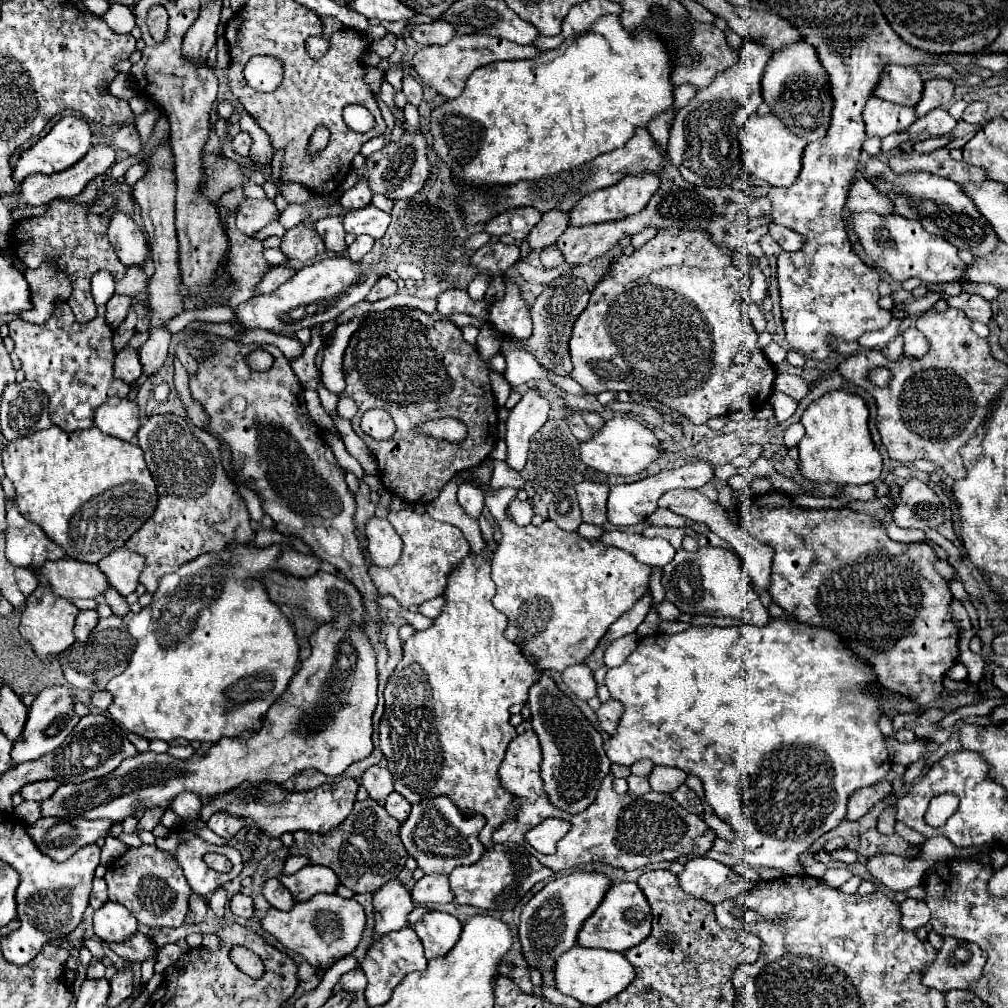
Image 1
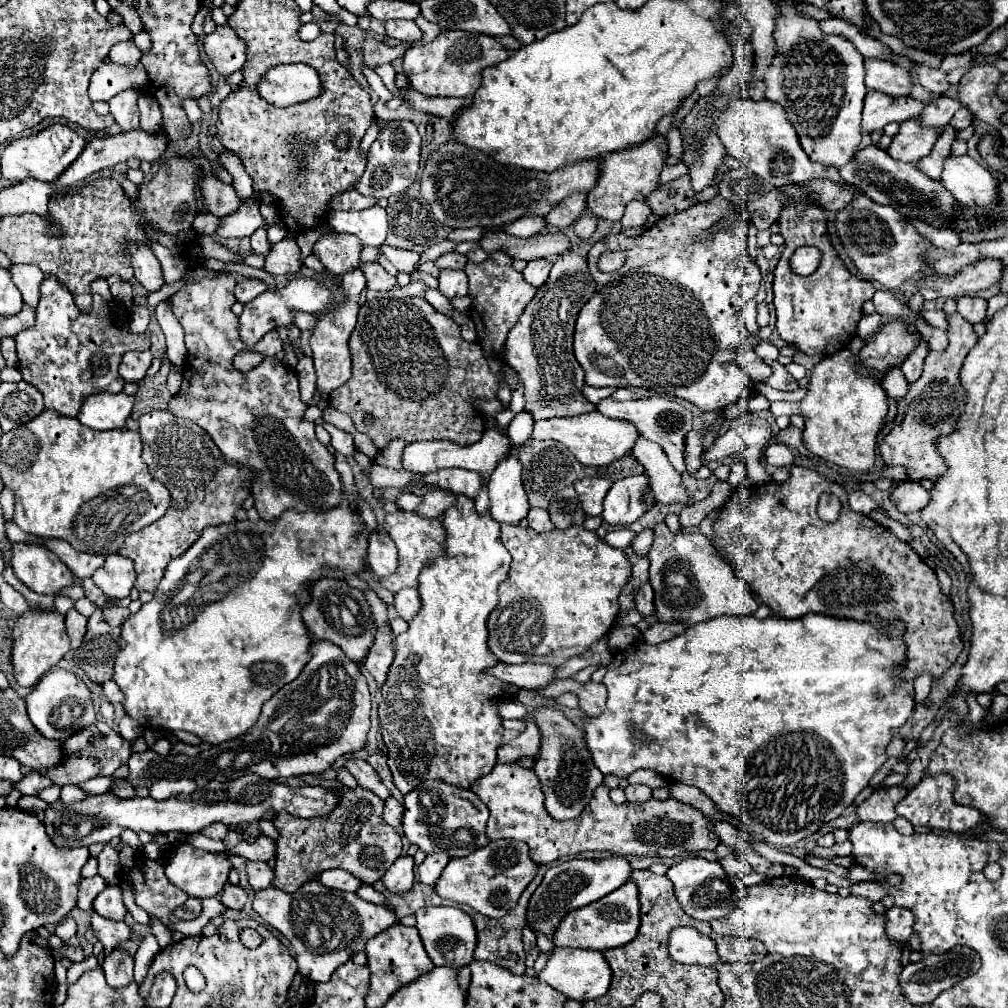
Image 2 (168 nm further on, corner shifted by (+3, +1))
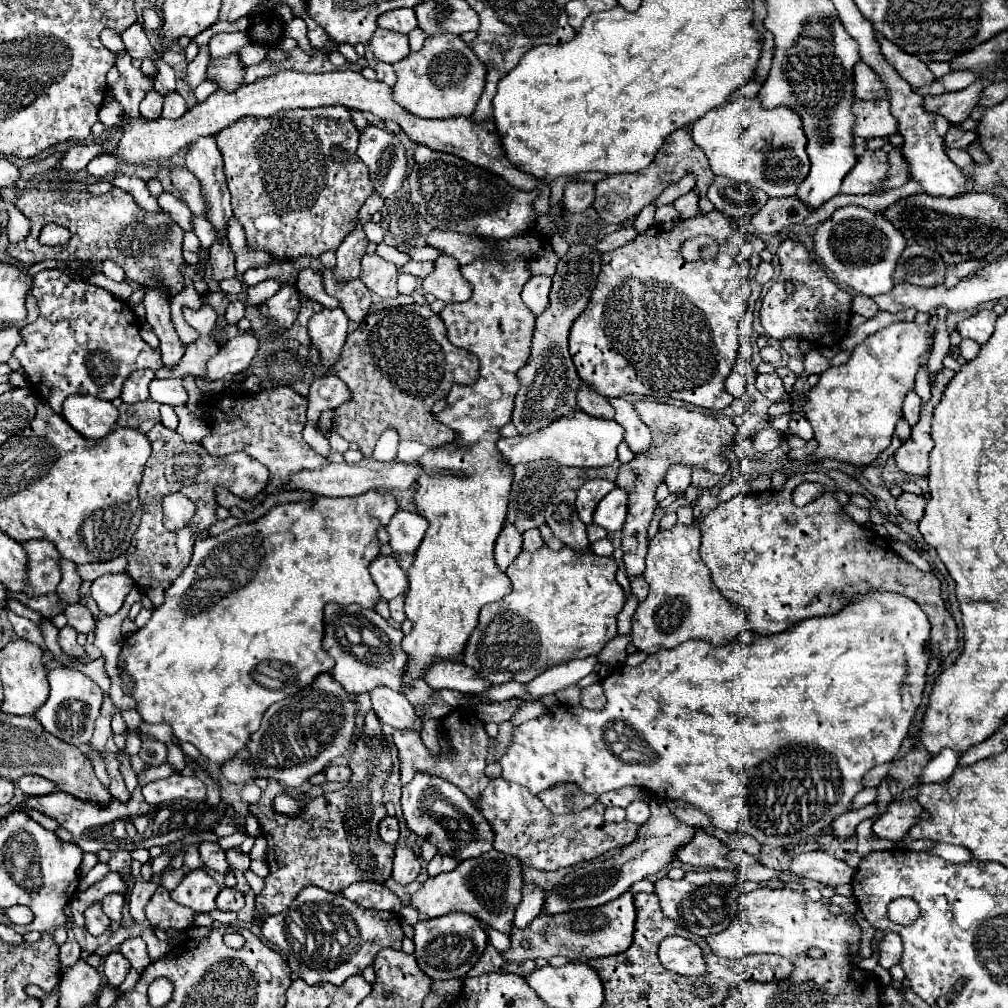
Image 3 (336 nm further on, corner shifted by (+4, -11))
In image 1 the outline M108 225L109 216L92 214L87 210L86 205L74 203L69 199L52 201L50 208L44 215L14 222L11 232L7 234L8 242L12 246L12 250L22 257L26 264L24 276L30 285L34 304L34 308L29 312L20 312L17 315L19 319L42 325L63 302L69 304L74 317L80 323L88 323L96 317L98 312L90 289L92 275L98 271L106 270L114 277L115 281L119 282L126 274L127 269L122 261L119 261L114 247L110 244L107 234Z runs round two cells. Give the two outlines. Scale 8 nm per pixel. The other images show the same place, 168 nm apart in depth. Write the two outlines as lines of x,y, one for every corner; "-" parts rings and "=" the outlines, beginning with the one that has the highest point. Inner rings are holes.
65,199
52,201
44,215
14,222
11,232
7,234
12,250
22,257
26,268
35,269
46,261
55,260
60,268
67,271
73,287
68,304
80,323
92,321
98,313
90,289
92,275
106,270
119,282
126,274
127,267
119,261
114,247
110,244
108,225
109,216
92,214
86,205
=
55,260
46,261
35,269
26,268
24,276
30,285
34,308
20,312
17,317
42,325
56,312
58,305
69,302
73,291
72,279

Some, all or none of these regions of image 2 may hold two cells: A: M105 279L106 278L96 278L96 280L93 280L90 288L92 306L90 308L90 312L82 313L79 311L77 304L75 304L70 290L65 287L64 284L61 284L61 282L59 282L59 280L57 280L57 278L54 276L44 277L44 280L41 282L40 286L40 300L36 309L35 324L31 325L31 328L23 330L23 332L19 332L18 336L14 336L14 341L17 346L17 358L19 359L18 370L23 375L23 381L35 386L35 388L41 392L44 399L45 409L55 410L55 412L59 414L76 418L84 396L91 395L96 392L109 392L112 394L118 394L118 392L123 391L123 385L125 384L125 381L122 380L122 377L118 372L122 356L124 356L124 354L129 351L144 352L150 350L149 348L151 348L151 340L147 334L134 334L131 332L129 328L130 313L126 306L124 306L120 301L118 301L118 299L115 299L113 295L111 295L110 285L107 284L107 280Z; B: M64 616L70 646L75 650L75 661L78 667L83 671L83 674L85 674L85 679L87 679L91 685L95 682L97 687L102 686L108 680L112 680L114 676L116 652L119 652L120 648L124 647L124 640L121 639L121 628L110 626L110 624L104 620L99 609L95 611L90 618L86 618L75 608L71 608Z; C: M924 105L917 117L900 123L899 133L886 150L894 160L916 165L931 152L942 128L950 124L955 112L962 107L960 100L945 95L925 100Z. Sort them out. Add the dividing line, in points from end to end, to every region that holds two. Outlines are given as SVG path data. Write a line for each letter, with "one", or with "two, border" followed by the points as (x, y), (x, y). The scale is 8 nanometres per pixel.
A: one
B: two, border (88, 618), (86, 632), (82, 641), (74, 649)
C: two, border (914, 118), (923, 127), (941, 128)

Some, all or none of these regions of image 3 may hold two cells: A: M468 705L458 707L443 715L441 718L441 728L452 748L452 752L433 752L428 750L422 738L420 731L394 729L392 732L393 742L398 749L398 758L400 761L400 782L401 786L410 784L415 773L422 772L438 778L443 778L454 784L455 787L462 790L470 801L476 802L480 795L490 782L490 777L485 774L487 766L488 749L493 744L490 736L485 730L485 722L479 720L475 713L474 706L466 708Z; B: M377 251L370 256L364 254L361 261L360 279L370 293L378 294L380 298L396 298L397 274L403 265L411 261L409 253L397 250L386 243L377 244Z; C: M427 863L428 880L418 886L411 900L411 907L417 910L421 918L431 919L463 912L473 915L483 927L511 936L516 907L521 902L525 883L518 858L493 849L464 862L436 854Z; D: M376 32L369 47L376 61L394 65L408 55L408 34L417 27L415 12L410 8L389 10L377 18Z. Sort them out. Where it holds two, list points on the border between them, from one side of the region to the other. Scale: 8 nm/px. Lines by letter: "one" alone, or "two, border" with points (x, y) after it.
A: one
B: two, border (375, 253), (385, 258), (399, 270)
C: two, border (459, 863), (450, 871), (429, 877)
D: two, border (379, 27), (393, 31), (407, 34)

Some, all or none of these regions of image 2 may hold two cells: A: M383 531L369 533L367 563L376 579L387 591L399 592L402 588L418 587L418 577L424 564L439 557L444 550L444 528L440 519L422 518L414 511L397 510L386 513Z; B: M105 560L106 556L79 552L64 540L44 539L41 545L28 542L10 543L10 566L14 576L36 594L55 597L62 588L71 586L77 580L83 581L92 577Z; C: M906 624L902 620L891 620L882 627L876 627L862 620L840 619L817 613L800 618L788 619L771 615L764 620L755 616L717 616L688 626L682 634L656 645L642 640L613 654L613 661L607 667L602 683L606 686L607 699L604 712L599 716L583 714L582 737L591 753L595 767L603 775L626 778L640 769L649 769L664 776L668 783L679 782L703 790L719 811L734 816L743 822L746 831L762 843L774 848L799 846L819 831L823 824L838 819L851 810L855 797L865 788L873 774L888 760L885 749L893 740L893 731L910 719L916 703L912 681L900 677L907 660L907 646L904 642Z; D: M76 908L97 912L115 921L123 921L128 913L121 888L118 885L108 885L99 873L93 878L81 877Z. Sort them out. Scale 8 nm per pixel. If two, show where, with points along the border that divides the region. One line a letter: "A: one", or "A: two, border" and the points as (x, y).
A: two, border (383, 530), (395, 544), (397, 566), (393, 573), (378, 579)
B: two, border (42, 544), (48, 547), (77, 579)
C: one
D: two, border (108, 885), (92, 901), (94, 910)

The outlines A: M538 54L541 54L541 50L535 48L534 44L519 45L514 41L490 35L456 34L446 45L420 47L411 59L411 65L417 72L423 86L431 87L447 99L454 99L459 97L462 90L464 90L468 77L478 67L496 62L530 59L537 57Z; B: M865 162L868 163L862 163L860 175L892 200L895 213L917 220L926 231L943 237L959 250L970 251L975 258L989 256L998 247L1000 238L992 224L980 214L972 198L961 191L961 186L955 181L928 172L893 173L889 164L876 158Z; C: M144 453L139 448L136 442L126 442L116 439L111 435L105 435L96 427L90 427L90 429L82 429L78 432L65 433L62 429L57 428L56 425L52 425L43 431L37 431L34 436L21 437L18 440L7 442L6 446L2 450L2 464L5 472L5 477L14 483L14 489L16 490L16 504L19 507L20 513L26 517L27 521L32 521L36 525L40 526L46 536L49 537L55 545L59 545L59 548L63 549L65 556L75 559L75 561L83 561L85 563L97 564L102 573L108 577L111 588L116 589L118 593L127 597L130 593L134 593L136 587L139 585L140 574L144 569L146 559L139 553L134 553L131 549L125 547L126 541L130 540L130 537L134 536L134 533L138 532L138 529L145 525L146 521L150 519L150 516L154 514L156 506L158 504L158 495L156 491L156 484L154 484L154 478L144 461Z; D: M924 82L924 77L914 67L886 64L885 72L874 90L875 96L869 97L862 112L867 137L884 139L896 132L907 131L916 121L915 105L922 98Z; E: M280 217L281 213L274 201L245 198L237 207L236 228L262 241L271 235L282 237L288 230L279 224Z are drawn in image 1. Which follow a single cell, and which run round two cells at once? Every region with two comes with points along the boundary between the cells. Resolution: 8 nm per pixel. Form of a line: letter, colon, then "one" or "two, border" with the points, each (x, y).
A: one
B: one
C: two, border (124, 546), (110, 550), (96, 563)
D: two, border (874, 96), (894, 102), (914, 107)
E: two, border (278, 222), (273, 221), (252, 235)

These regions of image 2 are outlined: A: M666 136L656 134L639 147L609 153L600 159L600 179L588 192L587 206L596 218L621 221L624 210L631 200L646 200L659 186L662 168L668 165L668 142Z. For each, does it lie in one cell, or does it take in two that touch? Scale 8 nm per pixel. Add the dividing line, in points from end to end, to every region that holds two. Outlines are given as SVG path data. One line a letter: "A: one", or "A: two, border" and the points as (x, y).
A: one

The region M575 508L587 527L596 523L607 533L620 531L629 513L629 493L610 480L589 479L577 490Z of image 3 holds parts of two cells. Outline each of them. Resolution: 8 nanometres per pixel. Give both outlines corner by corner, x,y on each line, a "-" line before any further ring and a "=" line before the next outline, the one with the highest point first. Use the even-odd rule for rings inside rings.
603,478
589,479
577,490
575,508
580,520
588,527
593,523
593,516
600,500
614,490
615,482
=
618,485
600,500
593,523
605,528
607,533
620,531
629,513
629,493

